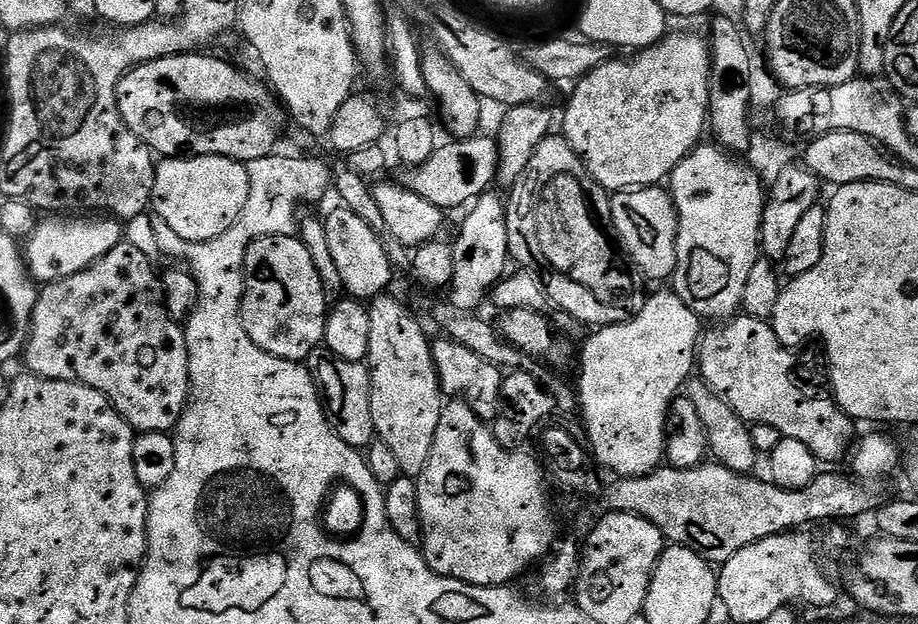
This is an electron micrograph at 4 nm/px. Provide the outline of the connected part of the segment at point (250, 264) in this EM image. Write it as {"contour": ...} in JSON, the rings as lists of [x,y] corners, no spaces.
{"contour":[[[263,236],[252,241],[244,259],[244,297],[240,299],[240,316],[254,346],[283,360],[307,361],[309,354],[324,343],[329,307],[330,302],[322,290],[322,278],[318,278],[318,270],[314,270],[314,258],[310,258],[310,250],[306,250],[301,240],[296,236]]]}

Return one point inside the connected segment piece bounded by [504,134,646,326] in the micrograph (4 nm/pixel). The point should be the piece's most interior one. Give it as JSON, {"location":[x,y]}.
{"location":[554,229]}

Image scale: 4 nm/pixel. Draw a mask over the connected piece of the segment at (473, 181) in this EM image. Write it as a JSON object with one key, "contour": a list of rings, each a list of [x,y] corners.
{"contour":[[[495,135],[465,136],[451,141],[453,144],[441,143],[432,157],[416,167],[409,167],[402,177],[404,187],[426,202],[434,202],[442,210],[471,205],[477,196],[484,195],[493,187],[496,180],[496,167],[500,164],[498,140]]]}

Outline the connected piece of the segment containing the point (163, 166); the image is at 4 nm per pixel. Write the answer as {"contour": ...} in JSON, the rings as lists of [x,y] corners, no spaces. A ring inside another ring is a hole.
{"contour":[[[225,156],[164,158],[156,165],[151,207],[178,238],[206,242],[218,238],[218,234],[238,222],[238,214],[242,214],[249,194],[248,170],[241,161]]]}

